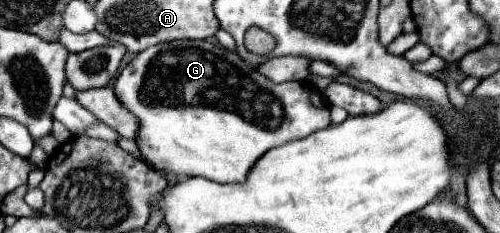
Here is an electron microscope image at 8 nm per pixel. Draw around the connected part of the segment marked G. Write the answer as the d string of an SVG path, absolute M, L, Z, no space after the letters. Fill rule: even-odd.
M209 41L161 43L141 51L113 83L119 103L139 119L137 147L155 171L173 173L177 177L199 175L217 183L245 181L251 165L271 147L303 139L329 127L329 105L321 99L319 91L303 83L301 93L299 81L277 85L249 67L239 55L215 55L215 49L217 47ZM207 91L217 91L219 97L209 99L205 95Z

